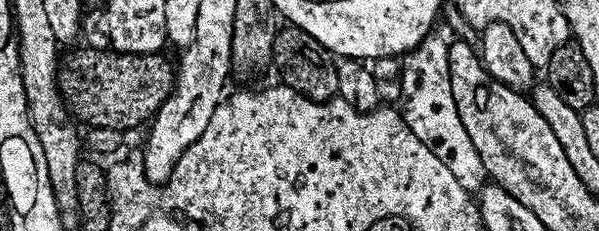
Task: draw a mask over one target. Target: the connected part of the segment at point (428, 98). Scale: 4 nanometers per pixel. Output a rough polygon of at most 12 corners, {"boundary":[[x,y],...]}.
{"boundary":[[448,41],[402,57],[401,115],[461,186],[487,175],[461,125]]}

